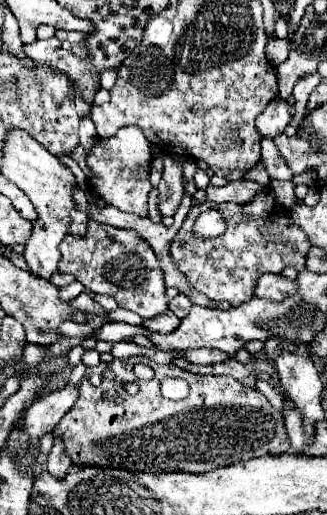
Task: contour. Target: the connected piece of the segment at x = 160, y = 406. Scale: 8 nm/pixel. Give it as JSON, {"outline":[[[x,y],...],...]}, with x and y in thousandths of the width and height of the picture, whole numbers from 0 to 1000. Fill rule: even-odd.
{"outline":[[[437,693],[346,697],[339,705],[303,705],[297,713],[260,717],[260,728],[242,744],[242,771],[217,798],[168,829],[162,845],[187,845],[199,856],[205,883],[223,903],[291,903],[291,907],[364,907],[394,915],[450,915],[450,918],[511,918],[511,915],[578,915],[578,918],[633,918],[664,907],[694,907],[706,899],[761,895],[798,883],[865,883],[890,872],[884,845],[872,833],[865,806],[841,798],[823,779],[780,755],[731,748],[713,732],[688,728],[590,728],[541,717],[535,709],[480,709]],[[413,705],[450,705],[468,713],[474,732],[462,740],[425,740],[407,724]],[[339,720],[352,736],[321,736],[315,724]],[[505,732],[554,732],[578,744],[584,759],[554,779],[517,779],[492,767],[486,744]],[[413,740],[425,748],[419,767],[388,767],[376,748]]]}

